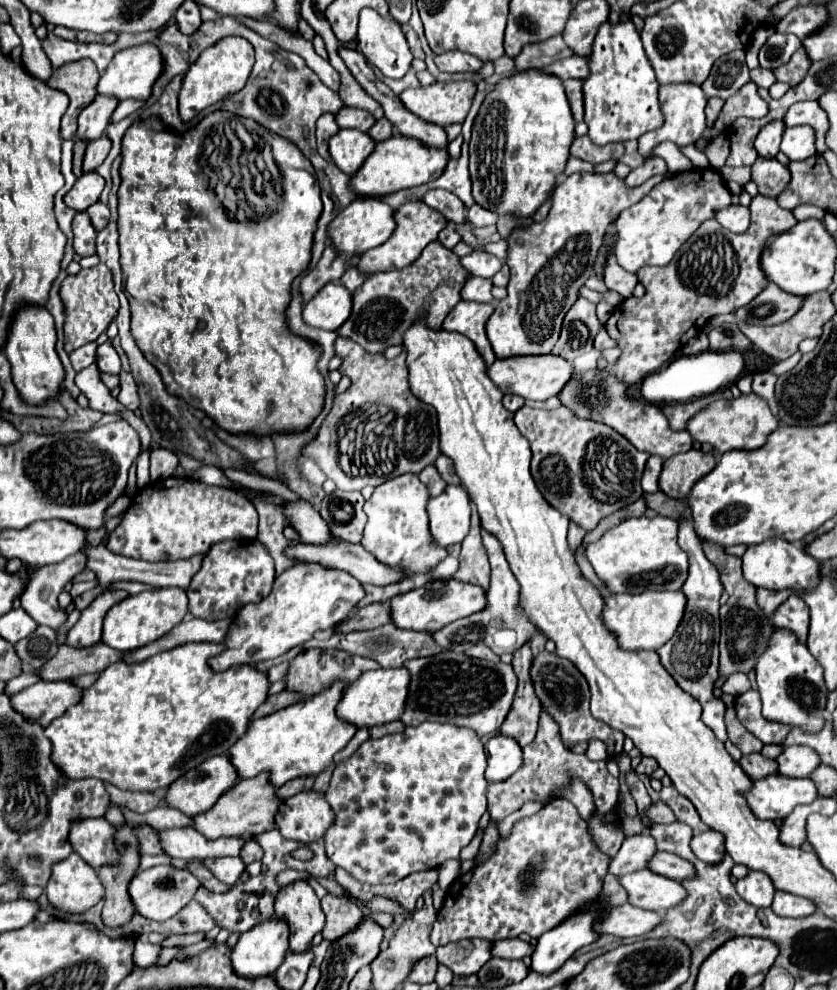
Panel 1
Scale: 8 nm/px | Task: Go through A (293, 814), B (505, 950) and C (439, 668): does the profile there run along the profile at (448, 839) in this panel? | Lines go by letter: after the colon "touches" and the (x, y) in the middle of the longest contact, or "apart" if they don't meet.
A: touches (334, 813)
B: apart
C: touches (446, 723)

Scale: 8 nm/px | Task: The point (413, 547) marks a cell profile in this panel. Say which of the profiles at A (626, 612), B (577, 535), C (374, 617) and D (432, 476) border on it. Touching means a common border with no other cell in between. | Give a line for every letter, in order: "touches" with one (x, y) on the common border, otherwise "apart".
A: apart
B: apart
C: apart
D: touches (425, 484)

